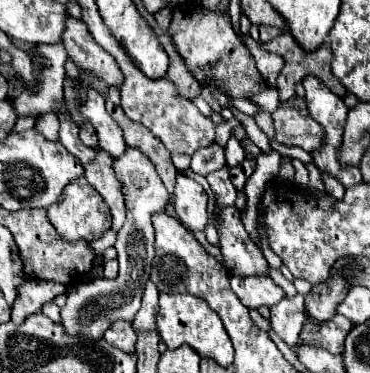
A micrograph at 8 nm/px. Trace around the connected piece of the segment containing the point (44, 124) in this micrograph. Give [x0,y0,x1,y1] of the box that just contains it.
[36,113,60,141]

